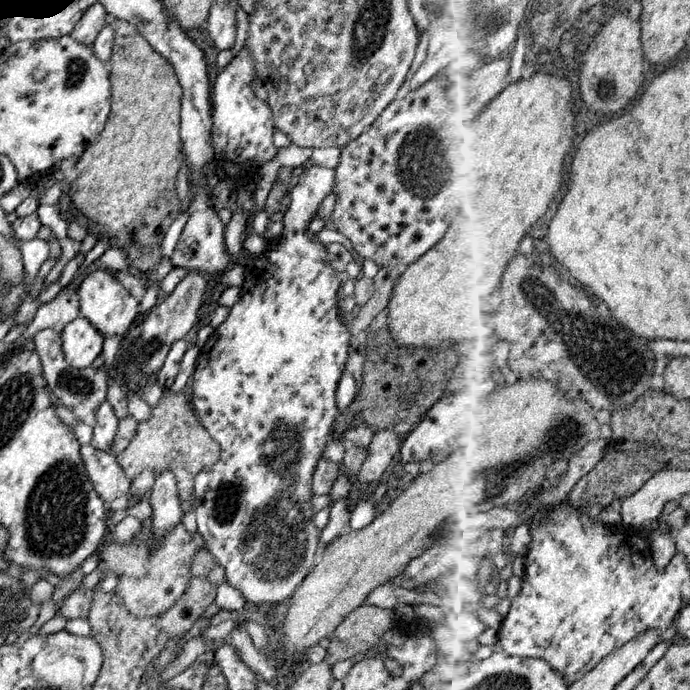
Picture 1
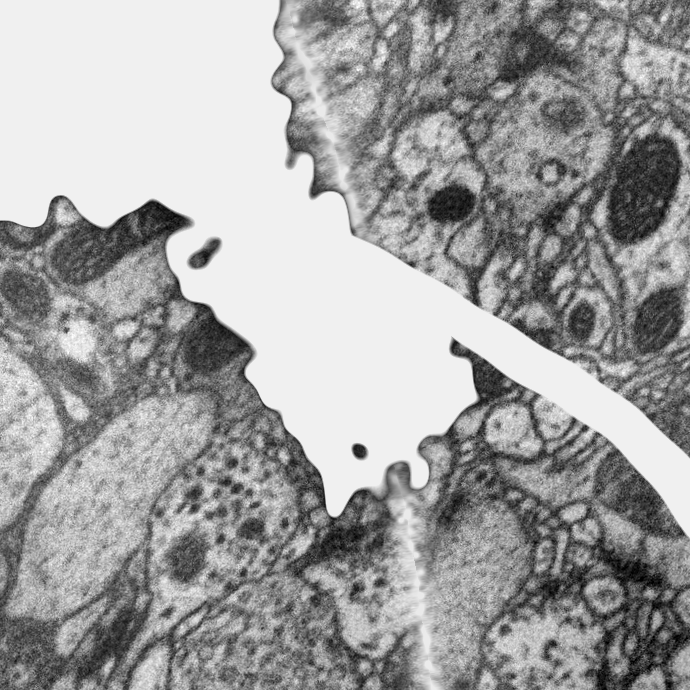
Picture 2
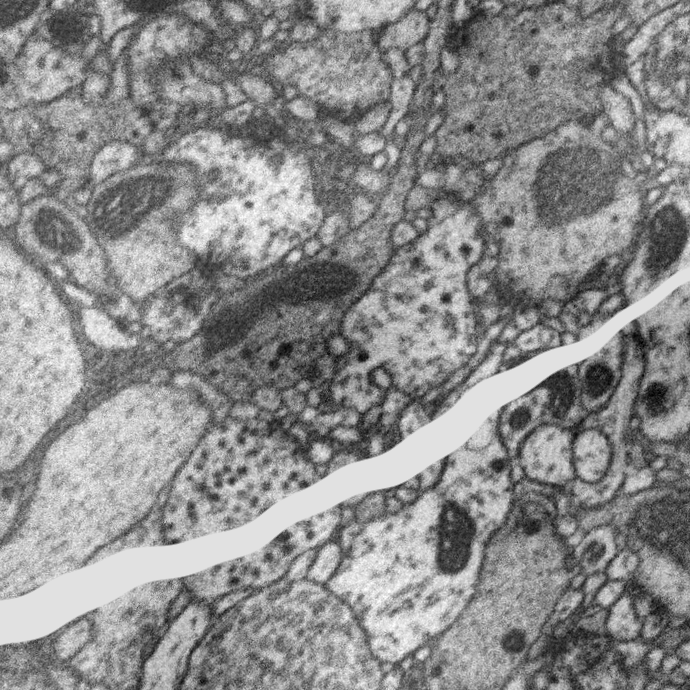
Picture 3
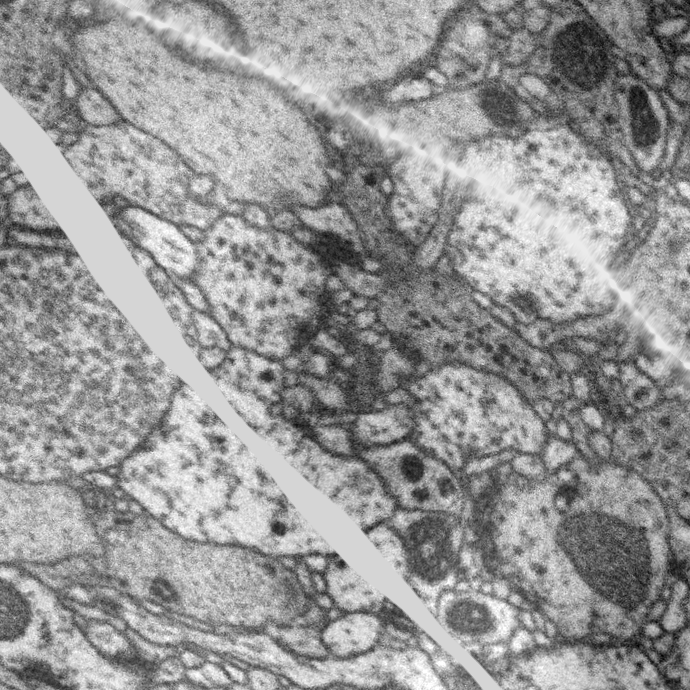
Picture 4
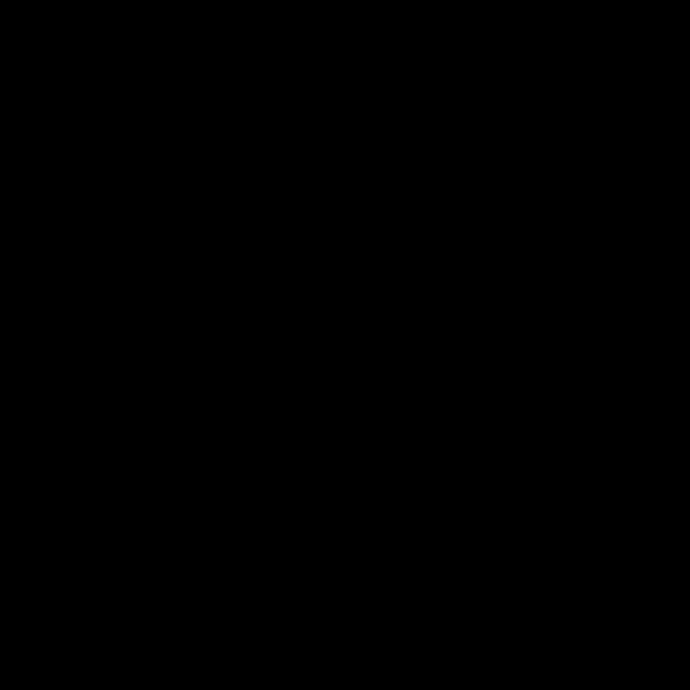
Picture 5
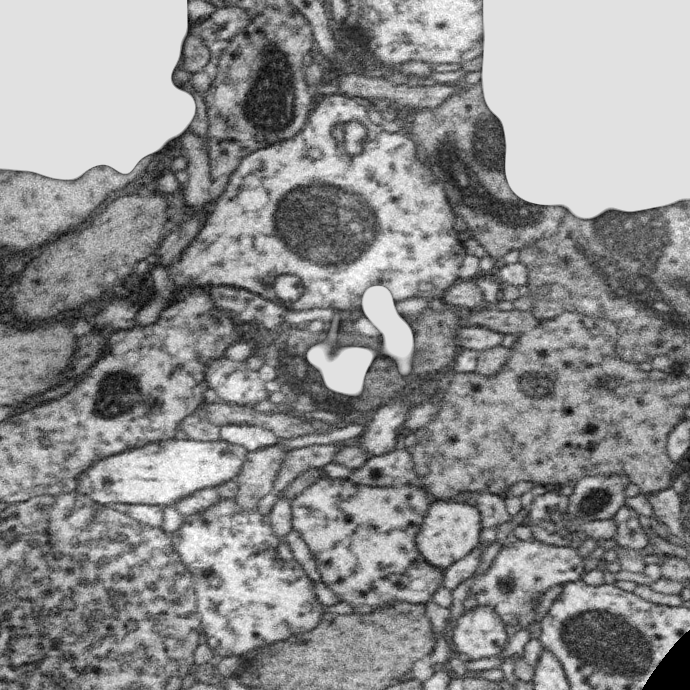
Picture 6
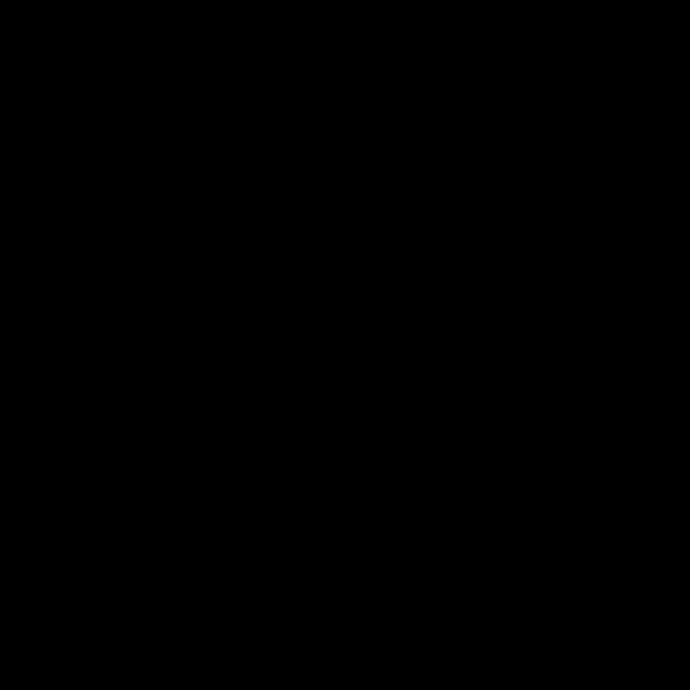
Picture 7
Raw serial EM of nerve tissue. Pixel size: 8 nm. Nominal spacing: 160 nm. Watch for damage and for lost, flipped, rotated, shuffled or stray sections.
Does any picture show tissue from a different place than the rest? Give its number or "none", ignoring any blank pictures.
none

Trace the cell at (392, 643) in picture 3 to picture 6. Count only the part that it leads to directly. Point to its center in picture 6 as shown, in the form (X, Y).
(251, 592)

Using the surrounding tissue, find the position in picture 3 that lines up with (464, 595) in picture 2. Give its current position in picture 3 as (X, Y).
(482, 629)

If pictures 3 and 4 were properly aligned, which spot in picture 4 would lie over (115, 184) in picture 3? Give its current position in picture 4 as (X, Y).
(522, 95)

